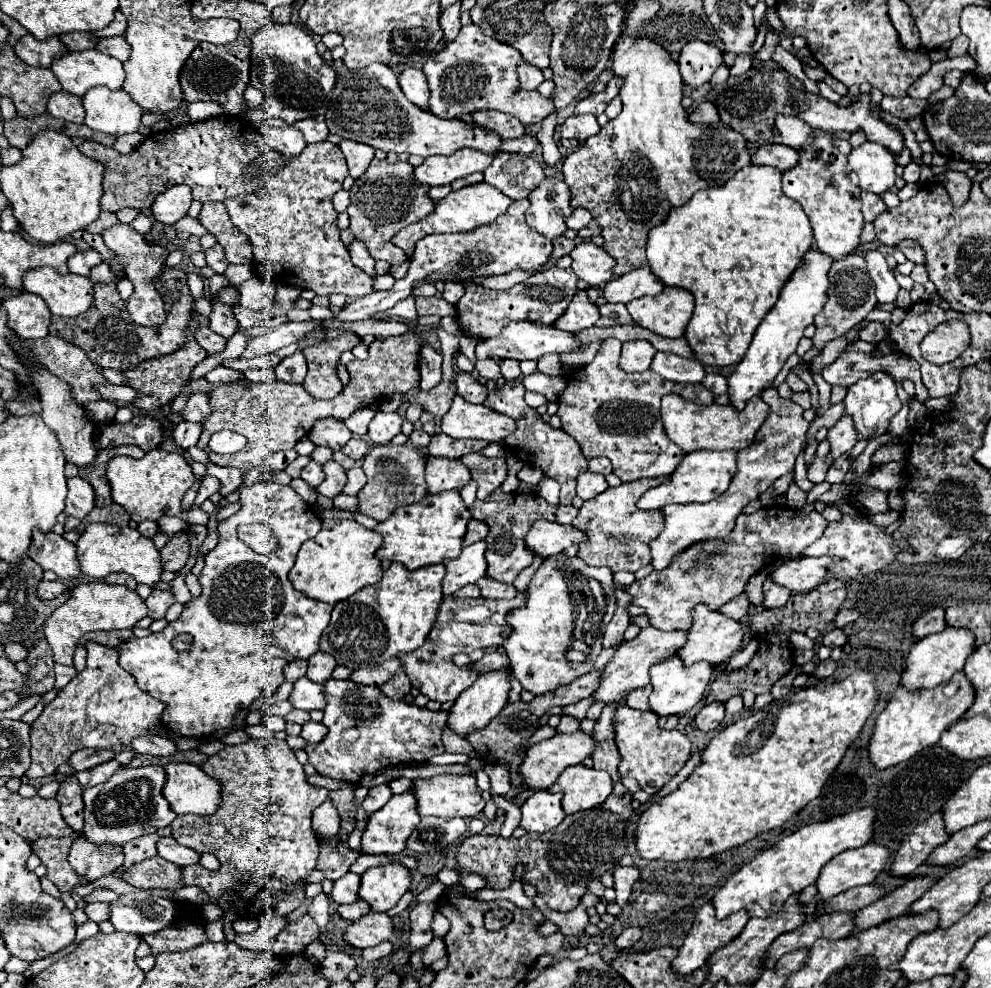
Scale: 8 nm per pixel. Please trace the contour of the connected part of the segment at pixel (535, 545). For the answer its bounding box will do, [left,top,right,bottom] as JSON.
[527,520,587,556]

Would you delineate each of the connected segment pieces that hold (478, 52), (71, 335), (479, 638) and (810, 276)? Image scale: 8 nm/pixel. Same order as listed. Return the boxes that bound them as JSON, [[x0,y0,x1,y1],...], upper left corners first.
[[423,24,553,126],[49,268,193,372],[399,590,527,702],[729,246,835,410]]

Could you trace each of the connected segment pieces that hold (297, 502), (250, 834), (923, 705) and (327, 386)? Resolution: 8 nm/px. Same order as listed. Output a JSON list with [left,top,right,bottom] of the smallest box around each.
[[119,482,333,738],[171,738,329,918],[869,674,975,768],[303,342,343,398]]

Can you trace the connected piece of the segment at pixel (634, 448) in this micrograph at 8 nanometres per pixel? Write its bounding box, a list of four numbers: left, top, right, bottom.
[557,338,715,482]

